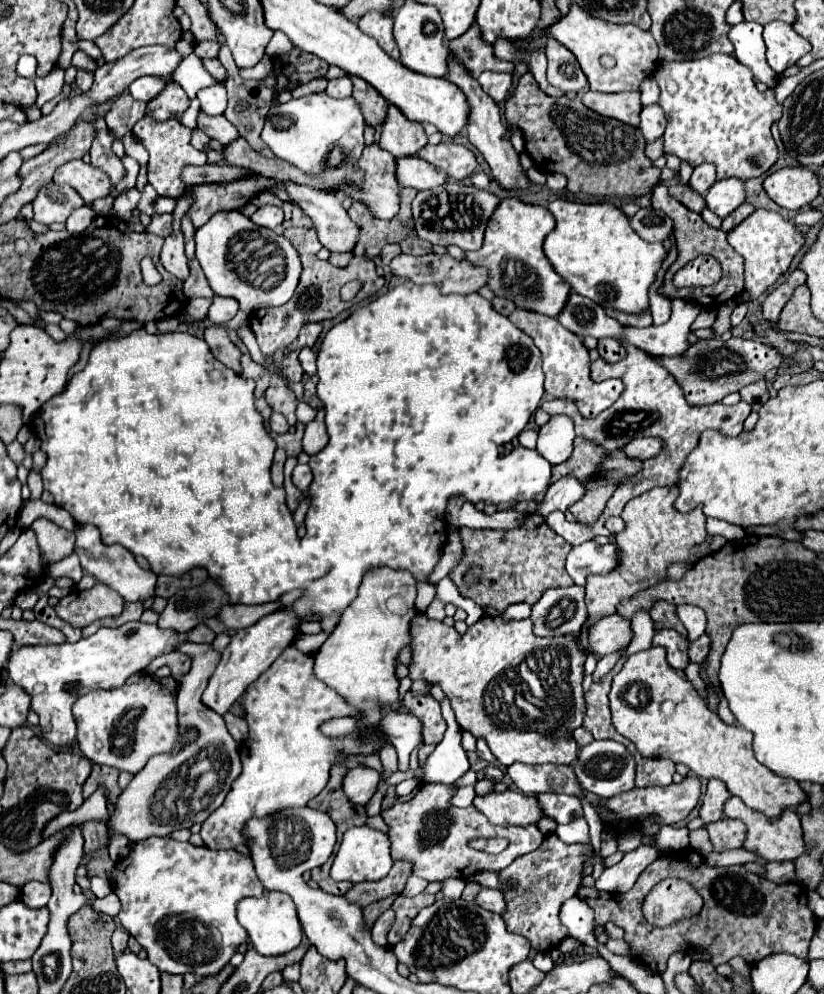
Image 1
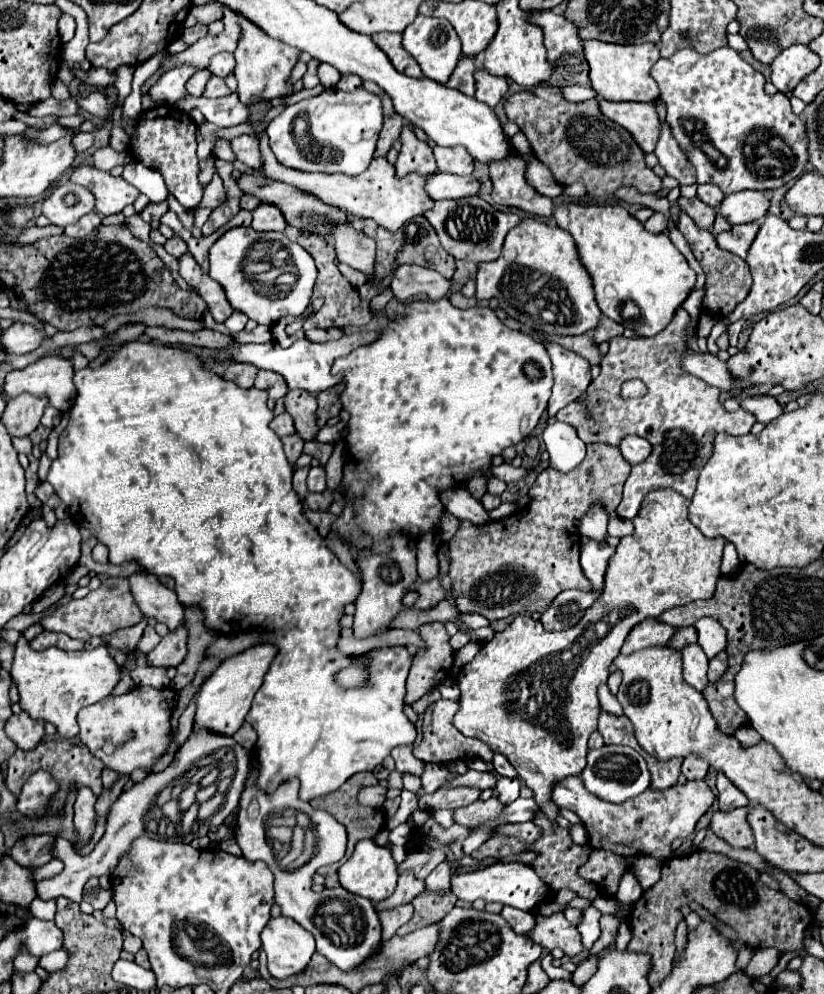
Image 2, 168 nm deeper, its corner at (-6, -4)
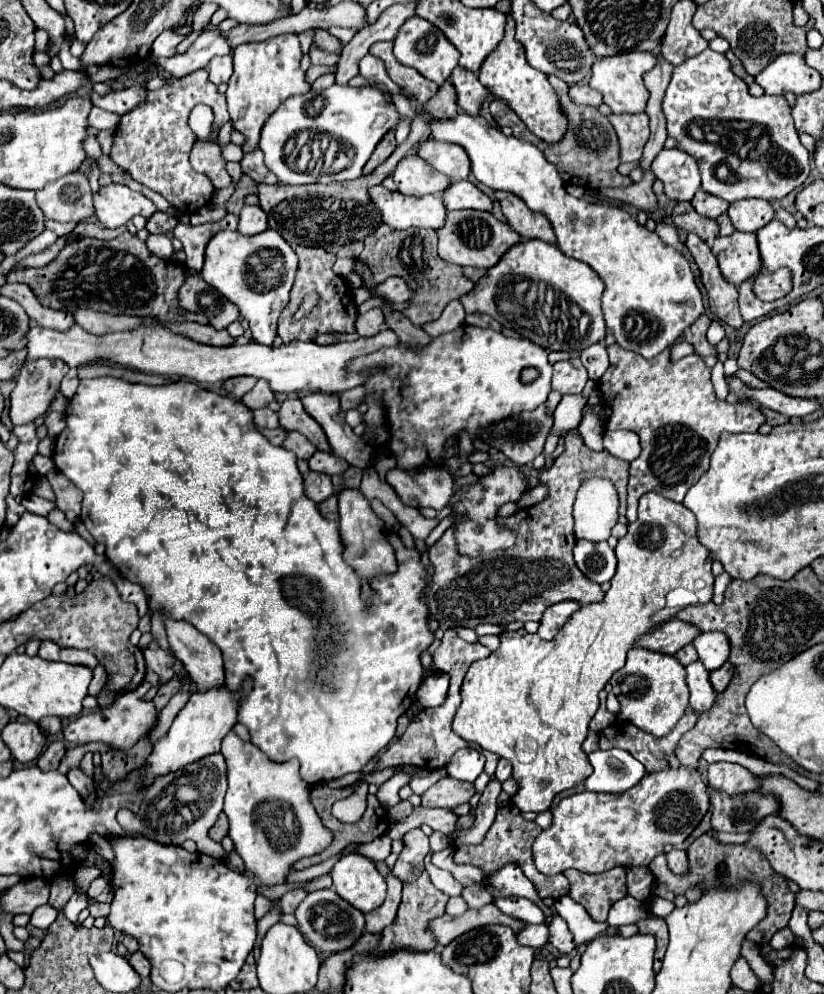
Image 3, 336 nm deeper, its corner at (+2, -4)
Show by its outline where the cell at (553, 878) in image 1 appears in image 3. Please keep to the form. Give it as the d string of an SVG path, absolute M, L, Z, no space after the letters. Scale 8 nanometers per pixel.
M554 917L554 921L548 925L548 929L550 929L550 943L562 955L570 955L572 951L576 951L576 943L574 943L574 937L572 937L566 921L562 921L560 917Z

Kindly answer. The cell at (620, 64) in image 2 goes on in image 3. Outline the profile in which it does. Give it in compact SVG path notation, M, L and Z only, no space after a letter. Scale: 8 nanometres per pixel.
M624 53L624 55L614 55L614 57L604 57L596 59L592 65L592 77L590 77L590 87L600 91L604 97L604 103L612 109L612 113L642 113L646 109L650 91L644 87L642 75L650 71L656 65L656 57L652 53Z

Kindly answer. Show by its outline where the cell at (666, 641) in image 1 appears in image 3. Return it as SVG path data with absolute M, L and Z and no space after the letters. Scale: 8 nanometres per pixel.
M694 661L686 667L686 683L690 689L690 707L698 713L708 711L714 705L716 699L716 691L710 683L710 673L704 669L704 665L700 661Z

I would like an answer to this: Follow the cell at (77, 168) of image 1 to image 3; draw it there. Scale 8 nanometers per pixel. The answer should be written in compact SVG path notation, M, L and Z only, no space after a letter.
M110 183L94 195L94 207L98 221L108 229L118 229L126 225L134 215L150 219L158 209L156 205L138 191L128 189L126 185Z

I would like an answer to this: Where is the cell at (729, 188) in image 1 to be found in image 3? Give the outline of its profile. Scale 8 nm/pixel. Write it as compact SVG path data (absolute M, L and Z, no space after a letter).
M742 199L730 205L728 215L732 219L732 225L738 231L746 233L756 233L762 229L766 223L774 219L774 207L770 201L762 199Z

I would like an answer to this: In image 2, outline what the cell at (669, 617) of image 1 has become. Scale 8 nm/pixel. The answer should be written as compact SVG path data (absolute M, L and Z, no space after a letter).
M676 627L676 633L674 633L674 639L670 639L670 647L672 649L682 649L684 645L688 643L696 643L698 635L694 631L694 627Z

